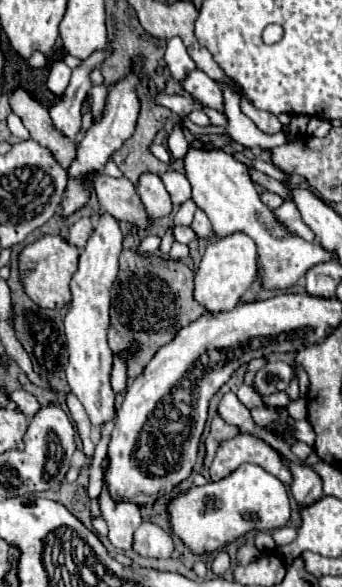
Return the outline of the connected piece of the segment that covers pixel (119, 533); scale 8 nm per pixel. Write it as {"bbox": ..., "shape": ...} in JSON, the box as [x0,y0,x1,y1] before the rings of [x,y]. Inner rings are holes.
{"bbox":[100,485,142,549],"shape":[[[102,485],[100,511],[108,523],[108,529],[110,529],[110,533],[108,533],[110,543],[118,549],[130,549],[132,533],[142,523],[138,505],[134,505],[130,501],[114,501],[110,497],[106,485]]]}

